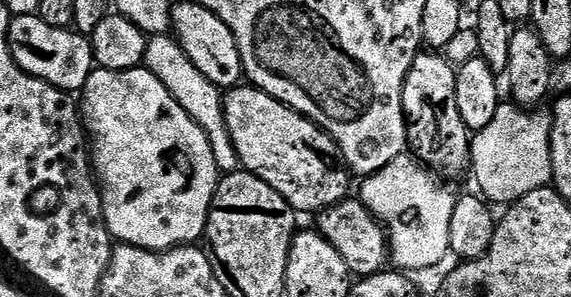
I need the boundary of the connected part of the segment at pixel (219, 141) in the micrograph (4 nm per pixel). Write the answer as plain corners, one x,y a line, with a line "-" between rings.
171,34
153,35
149,38
143,66
147,67
150,73
154,73
154,77
158,77
158,81
162,81
166,89
170,89
174,101
178,101
178,105
182,105
182,109
186,109
186,113
190,113
192,120
208,134
210,149
214,149
214,159
221,172
231,173
237,170
240,167
240,158
234,149
234,141
226,125
221,88
215,87
196,68
194,61
190,61
190,57

